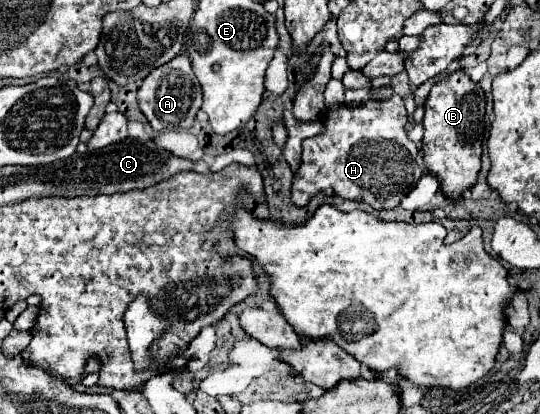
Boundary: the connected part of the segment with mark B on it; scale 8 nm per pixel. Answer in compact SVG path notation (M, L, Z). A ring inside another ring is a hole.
M462 70L448 74L448 78L436 82L430 96L424 102L424 140L422 156L426 170L440 182L440 190L446 198L458 200L462 192L476 184L480 174L482 138L484 138L484 92Z

